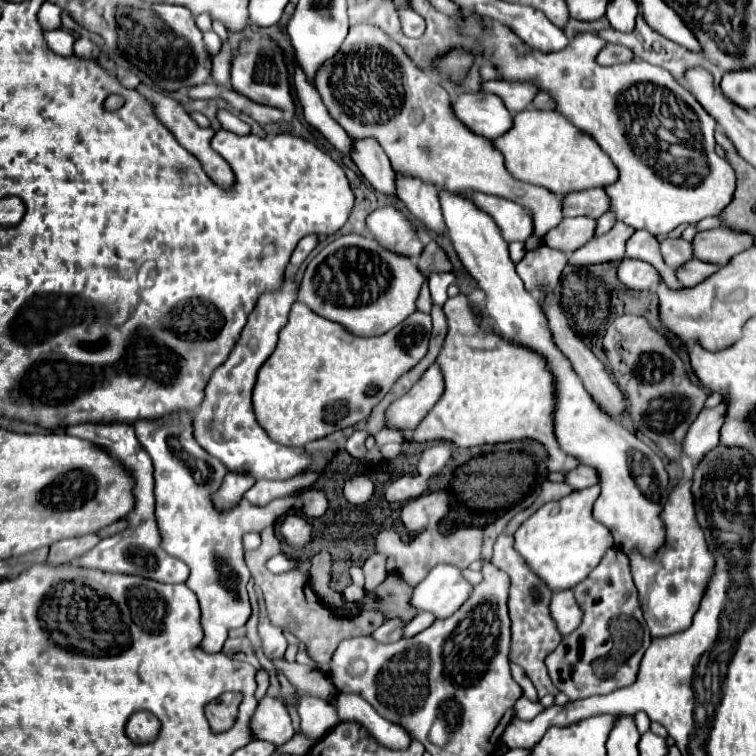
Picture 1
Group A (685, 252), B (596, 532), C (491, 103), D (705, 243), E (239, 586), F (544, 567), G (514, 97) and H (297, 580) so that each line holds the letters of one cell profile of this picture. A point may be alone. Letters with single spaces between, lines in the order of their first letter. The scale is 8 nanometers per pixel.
A
B F
C
D
E
G
H

